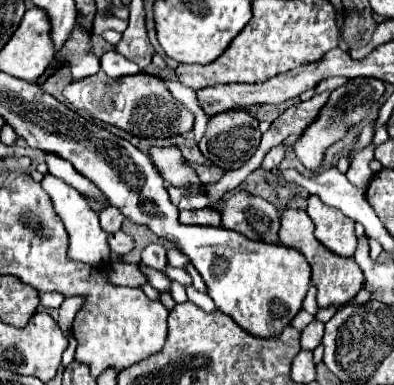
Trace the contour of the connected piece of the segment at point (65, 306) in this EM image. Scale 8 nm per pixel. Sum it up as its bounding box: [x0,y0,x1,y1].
[58,295,86,333]

